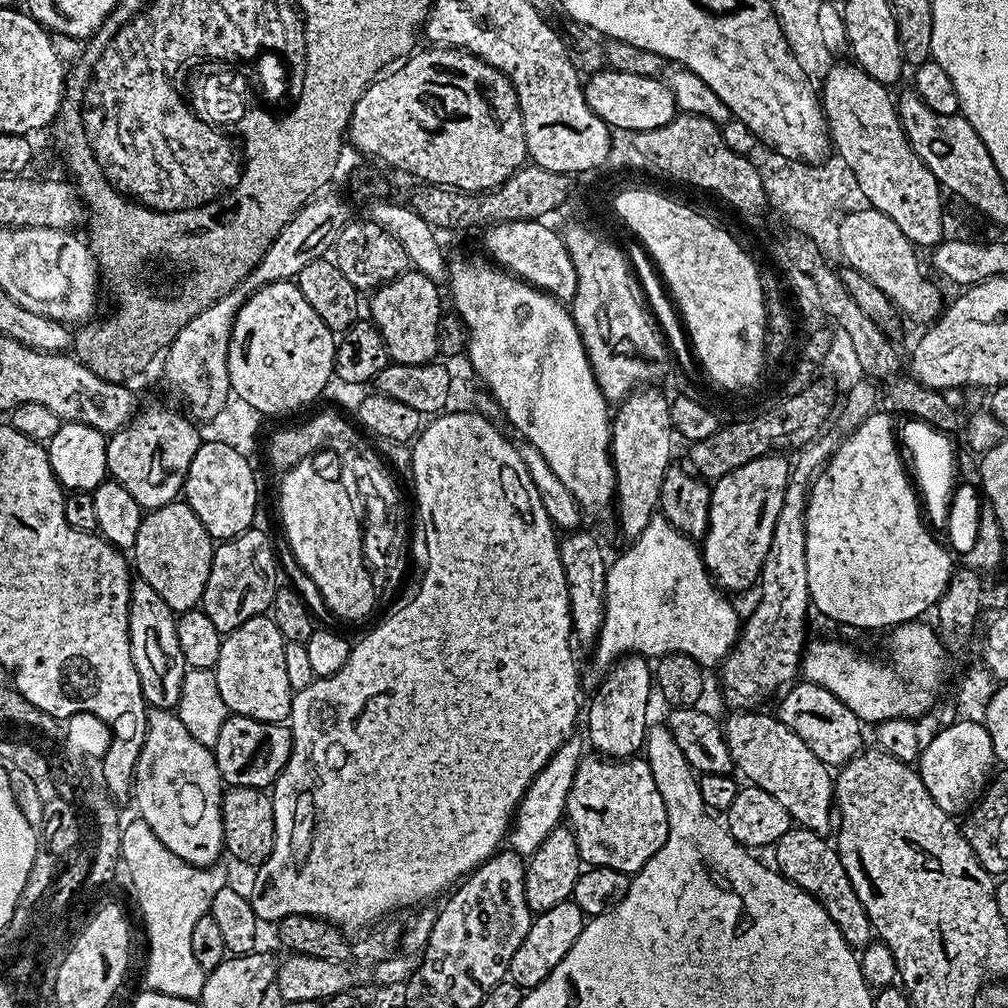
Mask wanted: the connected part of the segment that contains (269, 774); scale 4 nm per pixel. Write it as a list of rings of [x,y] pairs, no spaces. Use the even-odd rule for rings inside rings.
[[[229,715],[214,747],[220,779],[233,788],[271,789],[286,766],[292,749],[292,730],[287,723],[258,722],[254,718]]]

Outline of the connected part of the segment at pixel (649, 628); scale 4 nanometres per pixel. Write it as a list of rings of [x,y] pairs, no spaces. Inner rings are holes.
[[[659,514],[652,516],[646,530],[642,530],[642,534],[629,544],[632,545],[616,561],[612,560],[607,565],[605,618],[594,643],[597,666],[600,670],[607,669],[621,656],[629,654],[661,658],[676,653],[689,655],[701,666],[719,665],[732,651],[740,635],[742,620],[741,617],[736,617],[736,608],[728,601],[731,599],[714,587],[714,581],[708,575],[708,567],[704,564],[701,549],[691,536],[683,536],[665,516]]]

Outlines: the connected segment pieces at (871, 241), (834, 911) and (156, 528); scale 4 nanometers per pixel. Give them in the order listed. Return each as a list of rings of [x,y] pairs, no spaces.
[[[869,206],[860,212],[849,212],[838,225],[840,229],[840,256],[846,264],[874,282],[885,292],[905,317],[921,320],[924,326],[931,325],[940,316],[940,292],[935,279],[927,280],[920,269],[917,249],[898,230],[895,222],[886,214]]]
[[[794,826],[778,838],[774,846],[776,852],[775,867],[790,882],[794,882],[802,890],[811,892],[820,904],[830,914],[834,926],[846,938],[846,942],[854,950],[863,950],[874,940],[872,923],[862,906],[858,902],[858,894],[854,894],[854,886],[850,886],[850,878],[840,861],[840,855],[837,854],[835,847],[828,844],[823,835],[803,826]]]
[[[183,499],[171,500],[160,508],[145,511],[144,520],[138,526],[138,538],[130,550],[134,572],[162,597],[162,602],[179,614],[199,605],[206,590],[206,578],[210,578],[210,562],[214,541],[202,526],[198,514]]]

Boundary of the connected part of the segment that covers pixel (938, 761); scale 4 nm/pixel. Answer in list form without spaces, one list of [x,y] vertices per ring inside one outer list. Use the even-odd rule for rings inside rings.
[[[957,720],[950,726],[941,727],[938,734],[921,749],[920,759],[917,765],[917,772],[922,778],[923,785],[926,786],[934,802],[942,808],[948,815],[965,815],[983,795],[985,788],[991,781],[991,777],[996,768],[996,759],[993,754],[993,743],[990,739],[988,728],[976,720]]]

